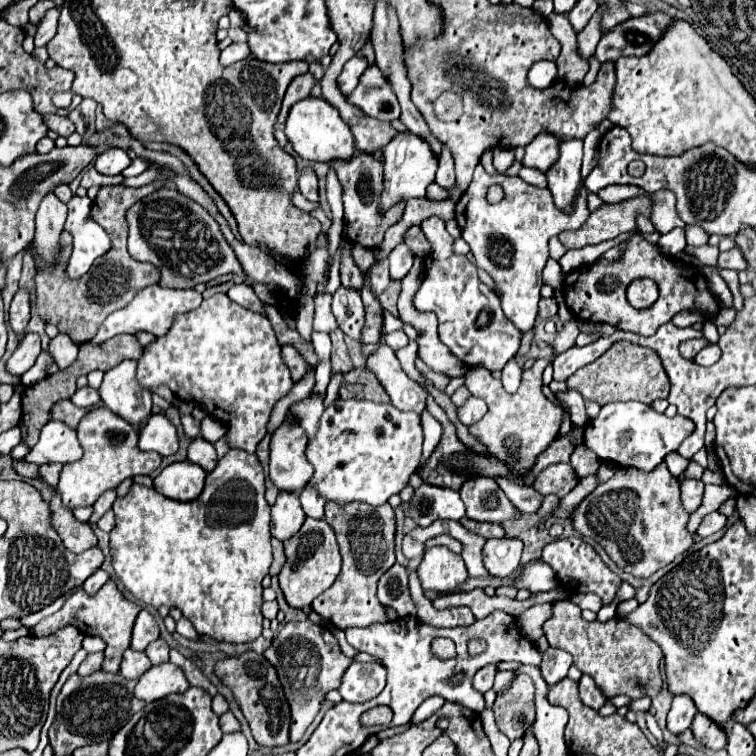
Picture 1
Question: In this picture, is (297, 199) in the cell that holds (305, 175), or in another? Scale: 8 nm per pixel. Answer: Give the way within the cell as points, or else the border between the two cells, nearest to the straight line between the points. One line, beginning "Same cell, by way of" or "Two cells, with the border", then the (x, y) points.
Two cells, with the border (298, 188), (302, 193), (302, 196), (304, 196), (304, 198), (307, 198), (310, 202), (318, 202)

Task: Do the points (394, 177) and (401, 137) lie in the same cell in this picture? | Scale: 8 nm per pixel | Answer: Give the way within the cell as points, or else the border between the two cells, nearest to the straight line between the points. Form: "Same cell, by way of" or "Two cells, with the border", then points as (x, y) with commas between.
Same cell, by way of (393, 175), (392, 150)

